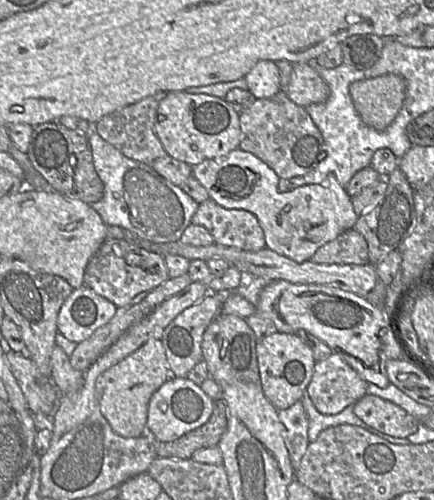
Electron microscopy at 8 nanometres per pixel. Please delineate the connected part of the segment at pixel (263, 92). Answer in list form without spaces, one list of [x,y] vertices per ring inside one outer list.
[[[261,60],[244,77],[248,91],[257,99],[268,99],[282,91],[279,69],[272,60]]]

